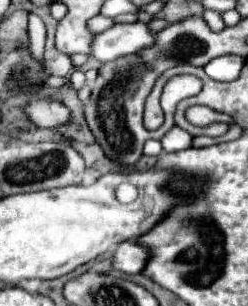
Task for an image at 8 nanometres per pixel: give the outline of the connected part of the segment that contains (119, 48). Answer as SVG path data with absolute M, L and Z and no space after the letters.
M114 24L112 28L96 34L92 38L92 56L100 62L116 60L118 56L140 52L146 46L154 44L154 34L146 24Z

